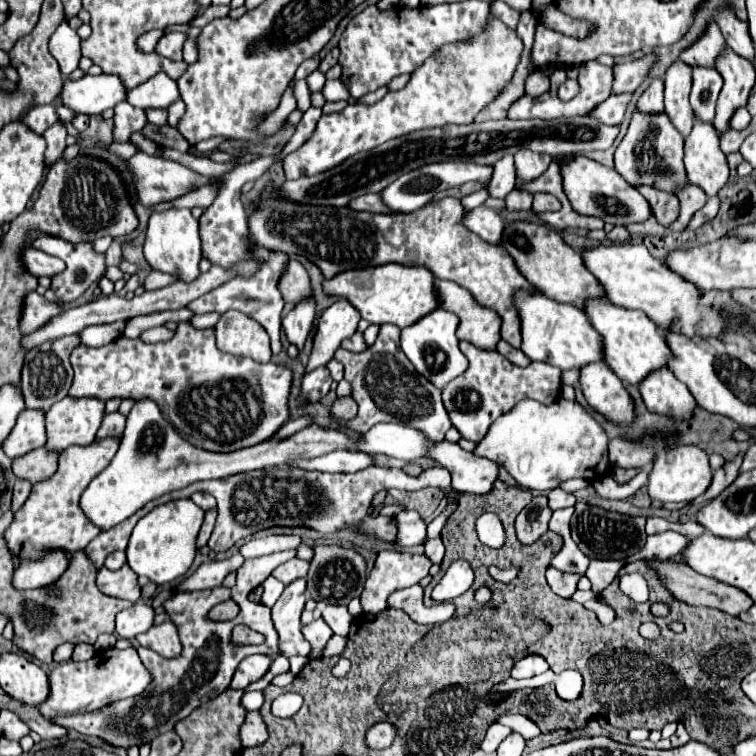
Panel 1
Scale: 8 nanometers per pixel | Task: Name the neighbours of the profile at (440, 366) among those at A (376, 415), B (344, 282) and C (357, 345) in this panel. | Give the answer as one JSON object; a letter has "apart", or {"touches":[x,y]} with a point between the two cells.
{"A":{"touches":[414,365]},"B":{"touches":[419,318]},"C":"apart"}

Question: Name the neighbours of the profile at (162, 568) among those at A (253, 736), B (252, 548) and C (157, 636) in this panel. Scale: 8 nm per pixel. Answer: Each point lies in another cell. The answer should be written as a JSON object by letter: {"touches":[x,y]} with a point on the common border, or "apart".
{"A":"apart","B":"apart","C":"apart"}

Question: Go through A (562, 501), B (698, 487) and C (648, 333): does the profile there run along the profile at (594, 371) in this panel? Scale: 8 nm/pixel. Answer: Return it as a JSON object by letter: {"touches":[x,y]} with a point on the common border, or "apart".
{"A":"apart","B":"apart","C":{"touches":[613,372]}}

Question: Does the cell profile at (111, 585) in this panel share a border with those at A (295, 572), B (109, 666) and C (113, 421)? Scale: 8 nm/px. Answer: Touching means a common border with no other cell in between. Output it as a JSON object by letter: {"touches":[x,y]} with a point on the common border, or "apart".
{"A":"apart","B":"apart","C":"apart"}

